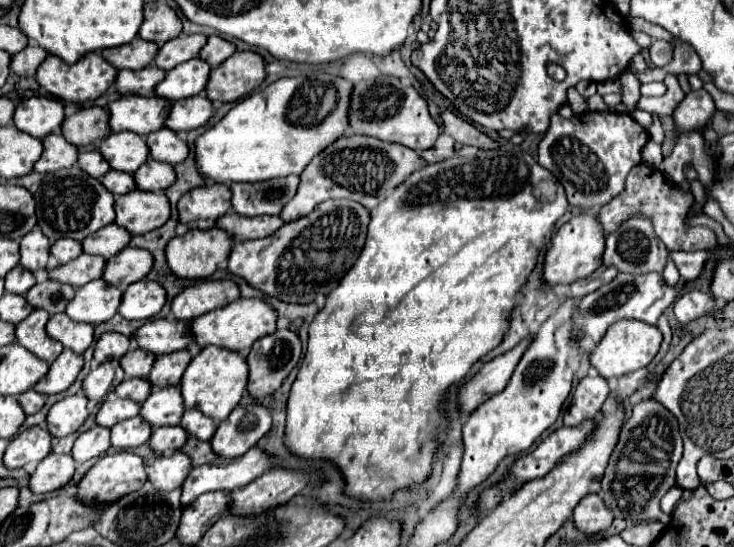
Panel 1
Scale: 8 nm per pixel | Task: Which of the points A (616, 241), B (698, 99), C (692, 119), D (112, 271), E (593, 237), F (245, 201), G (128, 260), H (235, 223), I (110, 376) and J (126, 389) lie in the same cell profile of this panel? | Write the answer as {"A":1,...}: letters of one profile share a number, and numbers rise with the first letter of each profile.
{"A":1,"B":2,"C":2,"D":3,"E":4,"F":5,"G":3,"H":6,"I":7,"J":8}

